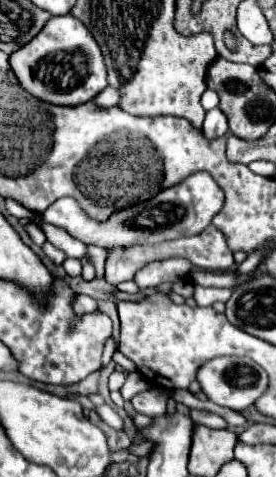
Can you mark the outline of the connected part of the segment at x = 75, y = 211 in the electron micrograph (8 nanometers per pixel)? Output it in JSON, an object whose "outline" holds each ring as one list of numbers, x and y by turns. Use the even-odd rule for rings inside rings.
{"outline":[[201,171,201,173,189,175,181,183,161,191,159,195,155,195,149,201,143,201,143,203,131,205,127,209,115,211,105,221,91,219,75,199,63,197,63,199,55,201,51,207,47,207,47,211,37,213,35,219,31,219,29,223,33,223,33,225,51,223,51,225,63,227,65,231,69,231,73,237,77,237,85,245,99,245,99,247,109,247,111,249,111,247,155,245,155,243,169,241,169,239,197,235,211,223,213,215,221,207,223,207,223,191,221,191,221,187,211,179,211,175]]}

